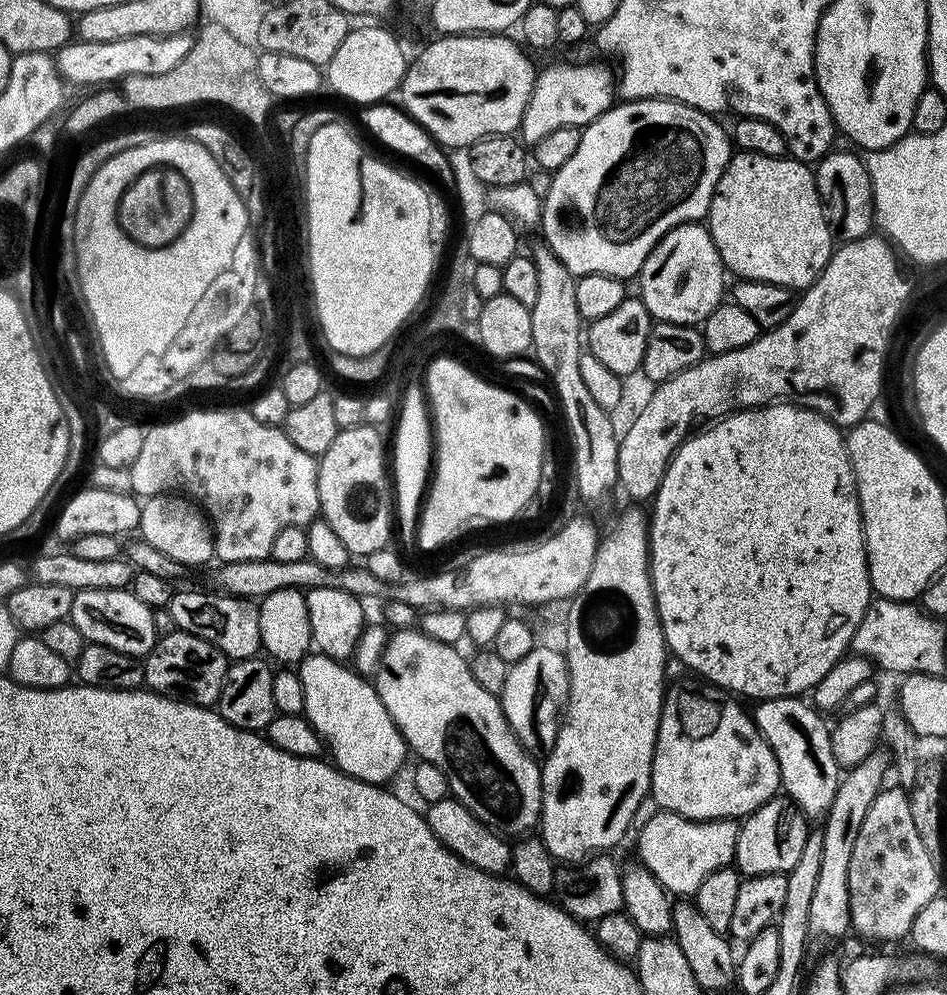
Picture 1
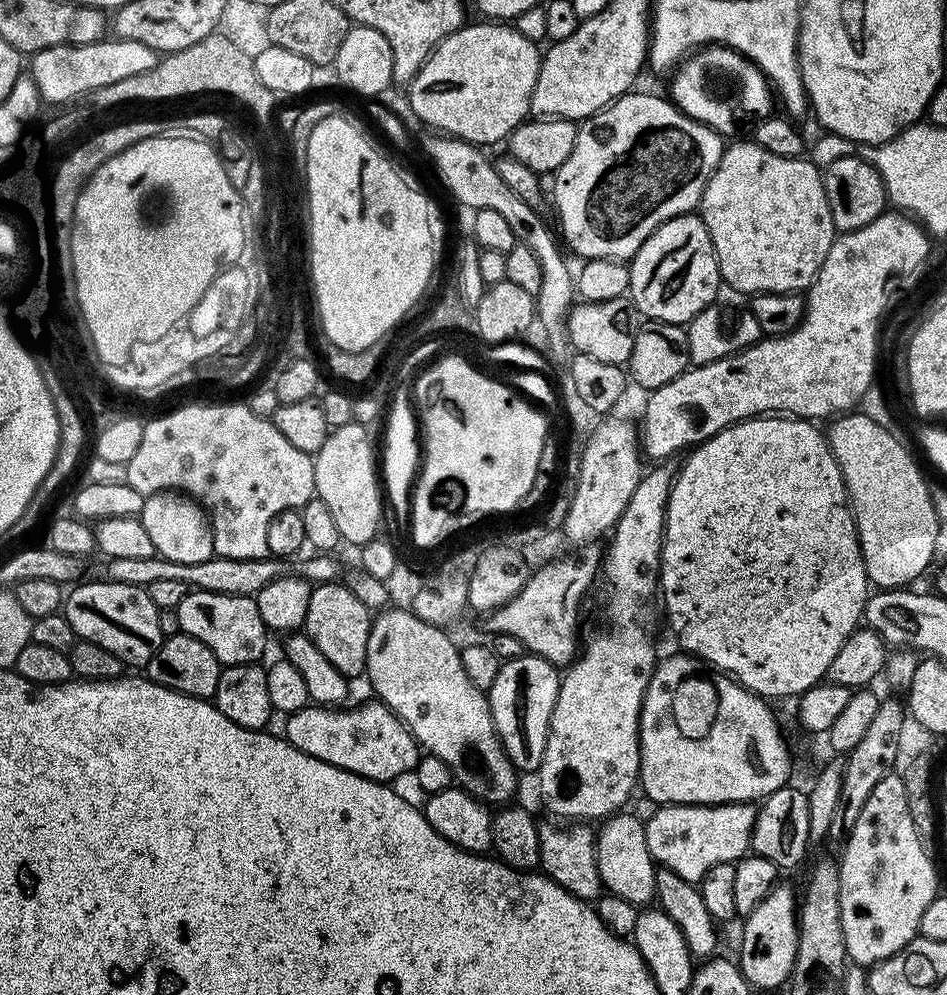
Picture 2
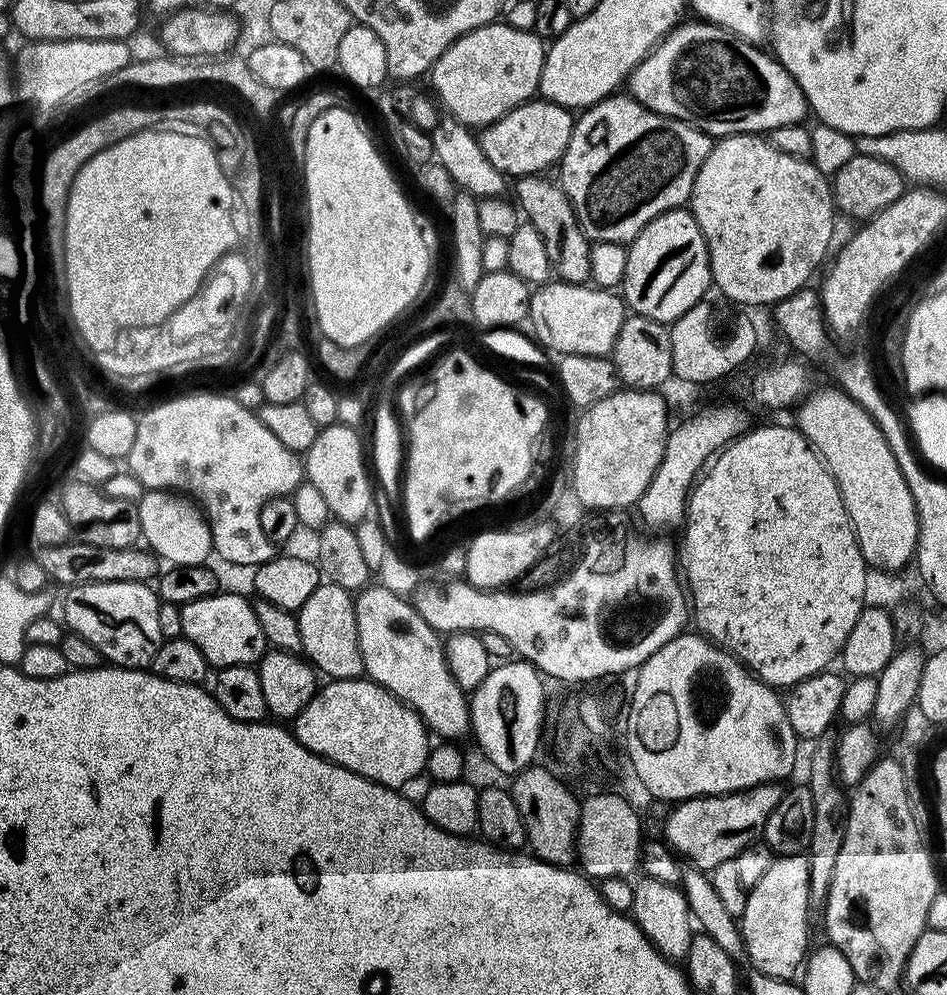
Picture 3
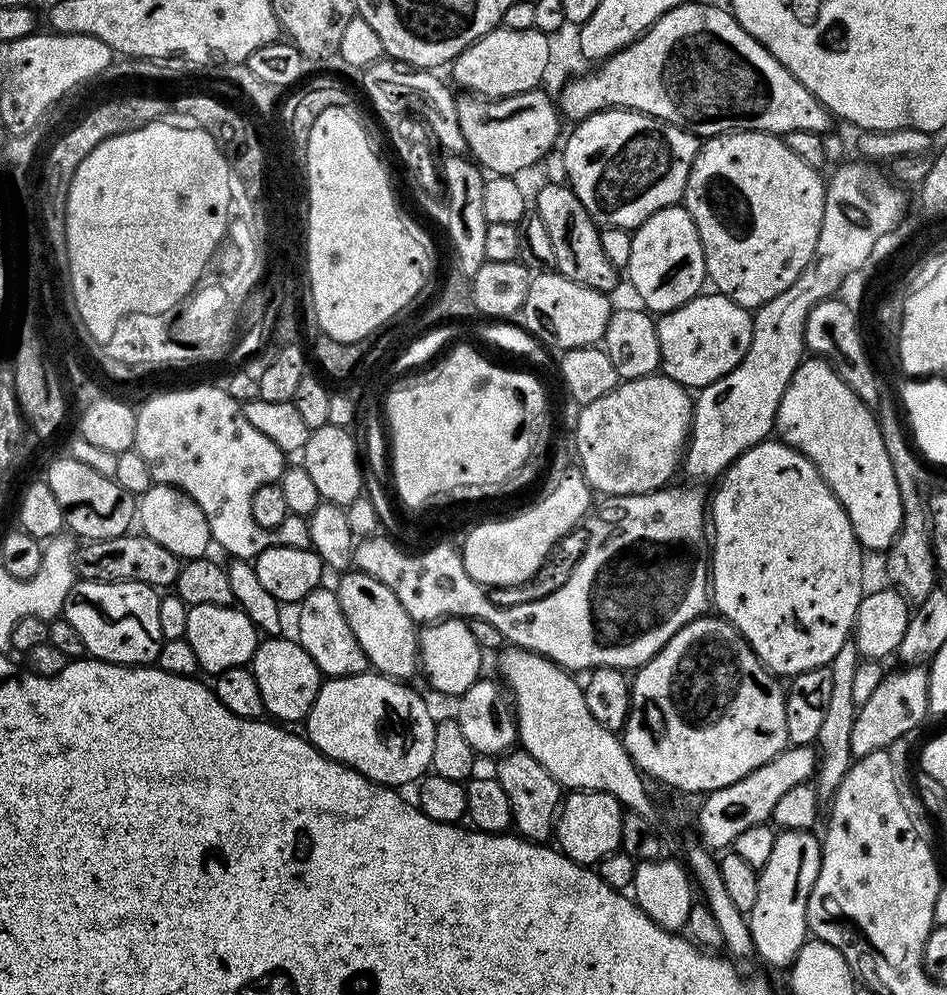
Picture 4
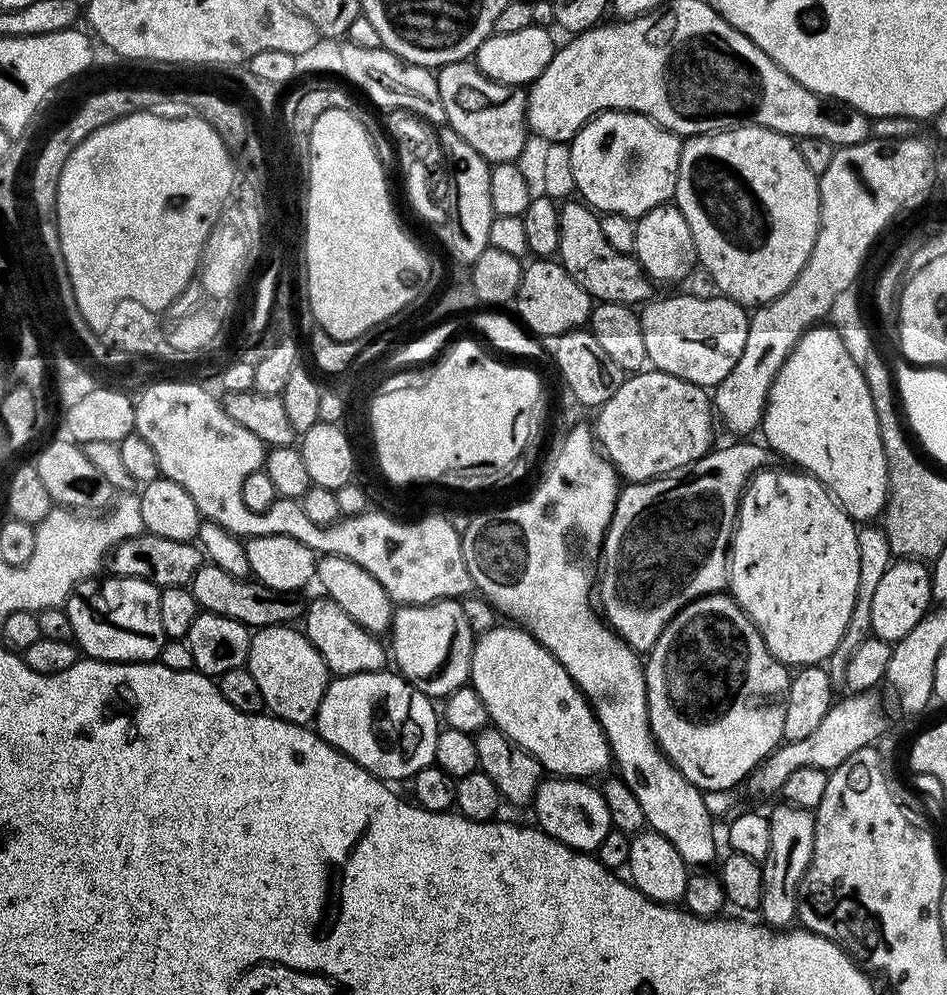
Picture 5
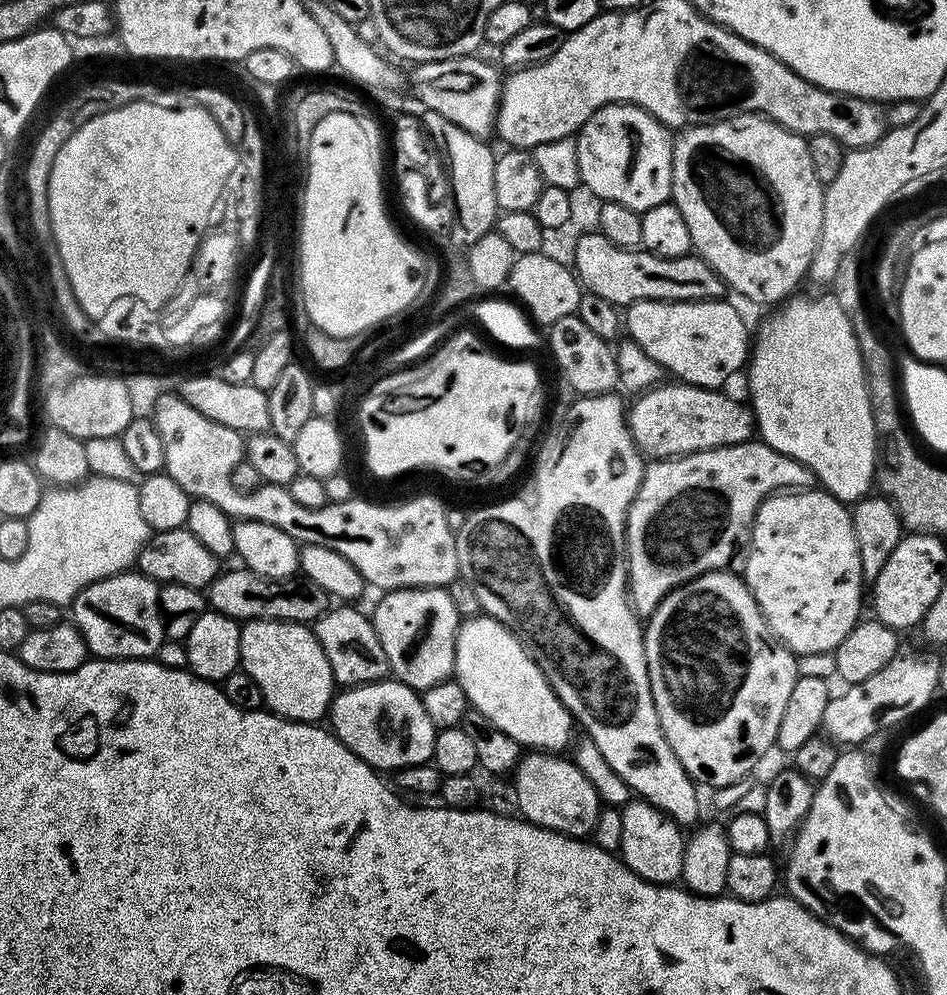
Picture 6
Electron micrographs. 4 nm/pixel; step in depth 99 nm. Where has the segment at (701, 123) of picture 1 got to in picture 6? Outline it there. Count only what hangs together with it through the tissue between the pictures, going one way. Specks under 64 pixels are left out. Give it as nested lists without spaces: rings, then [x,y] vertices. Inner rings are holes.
[[[607,104],[604,108],[599,108],[597,112],[594,113],[593,116],[584,123],[583,126],[580,127],[580,131],[578,135],[575,137],[575,144],[577,148],[577,158],[578,158],[578,174],[580,175],[580,184],[585,188],[588,187],[590,191],[593,192],[594,195],[597,196],[597,201],[603,202],[605,204],[621,204],[622,206],[626,206],[630,210],[634,210],[635,212],[639,212],[643,214],[646,210],[650,210],[654,206],[658,206],[659,204],[667,204],[672,199],[672,141],[673,137],[670,135],[669,129],[665,127],[665,125],[661,124],[659,120],[656,120],[652,115],[650,115],[645,108],[638,108],[635,104]]]

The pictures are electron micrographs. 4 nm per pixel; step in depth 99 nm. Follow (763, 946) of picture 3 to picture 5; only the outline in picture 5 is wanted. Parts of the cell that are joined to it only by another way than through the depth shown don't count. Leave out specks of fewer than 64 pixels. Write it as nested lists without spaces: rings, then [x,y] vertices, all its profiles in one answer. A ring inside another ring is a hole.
[[[780,802],[773,812],[767,813],[767,817],[770,822],[770,854],[762,865],[764,885],[758,912],[759,915],[764,915],[762,920],[765,925],[777,930],[784,930],[797,919],[798,890],[814,854],[816,817],[813,809],[799,808],[787,802]]]

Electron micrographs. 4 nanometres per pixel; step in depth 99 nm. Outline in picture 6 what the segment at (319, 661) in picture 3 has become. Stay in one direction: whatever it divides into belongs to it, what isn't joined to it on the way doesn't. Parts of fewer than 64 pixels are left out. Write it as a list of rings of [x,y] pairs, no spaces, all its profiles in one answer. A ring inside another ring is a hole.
[[[356,606],[329,607],[328,611],[315,620],[314,631],[330,662],[332,679],[337,685],[373,684],[389,675],[386,650],[382,650],[382,642],[378,642],[378,634],[371,619],[365,613],[363,616]]]

